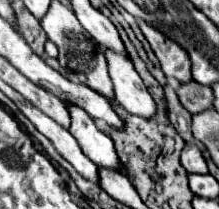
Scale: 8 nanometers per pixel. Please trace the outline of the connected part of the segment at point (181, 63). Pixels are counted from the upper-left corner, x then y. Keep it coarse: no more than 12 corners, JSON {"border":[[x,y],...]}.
{"border":[[137,20],[165,76],[191,82],[187,52]]}

